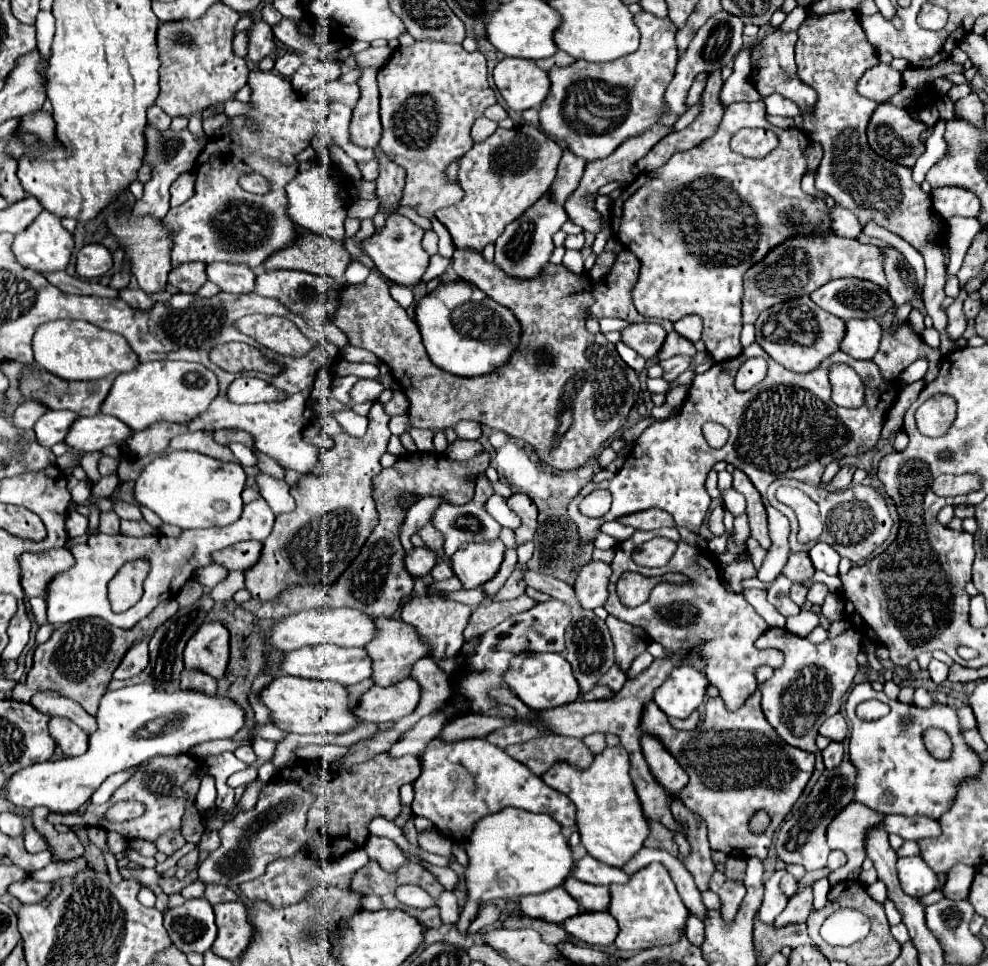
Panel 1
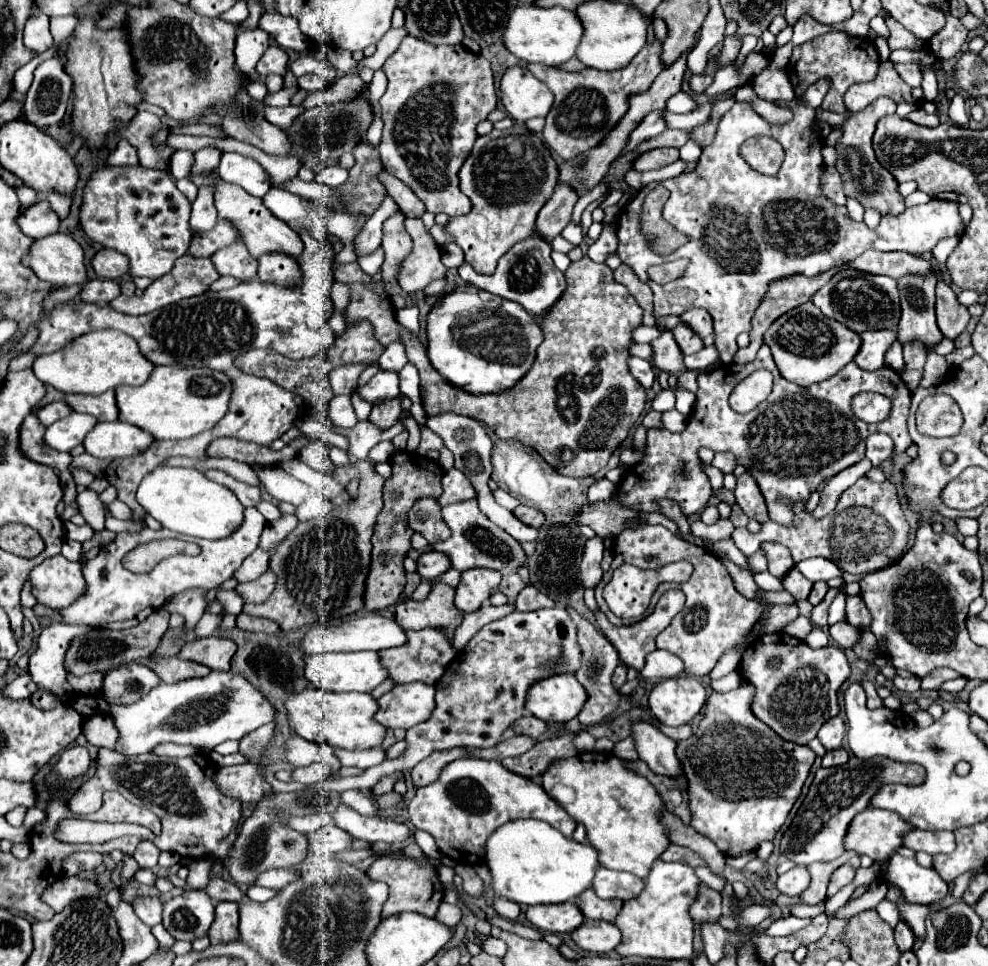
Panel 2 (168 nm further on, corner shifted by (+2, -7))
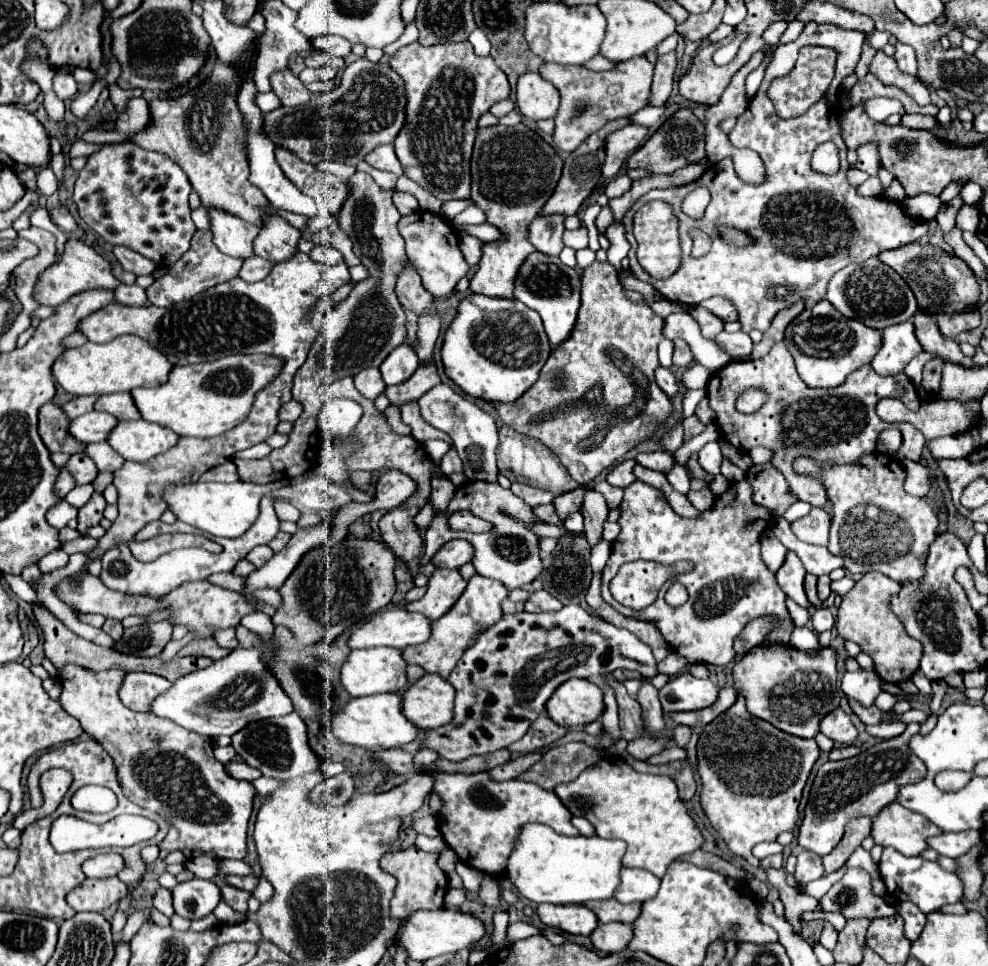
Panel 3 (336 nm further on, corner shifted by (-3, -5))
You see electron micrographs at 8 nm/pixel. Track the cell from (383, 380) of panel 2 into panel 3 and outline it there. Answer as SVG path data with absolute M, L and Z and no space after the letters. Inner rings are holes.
M402 343L380 365L380 373L382 373L382 379L388 387L390 385L400 385L402 381L408 381L414 375L418 365L420 363L418 363L418 357L416 357L414 349L408 343Z

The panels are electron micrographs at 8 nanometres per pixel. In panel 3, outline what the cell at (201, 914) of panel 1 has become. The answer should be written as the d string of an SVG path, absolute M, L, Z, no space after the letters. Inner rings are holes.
M192 879L186 883L178 883L172 889L172 905L174 911L188 919L196 921L210 915L220 903L220 889L206 879Z

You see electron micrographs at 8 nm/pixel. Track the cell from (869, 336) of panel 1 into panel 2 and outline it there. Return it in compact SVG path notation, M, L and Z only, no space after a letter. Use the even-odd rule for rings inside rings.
M893 329L865 331L865 333L861 333L861 339L863 339L863 345L861 345L861 351L859 351L855 363L867 371L877 371L877 369L885 367L885 353L895 343L897 333Z

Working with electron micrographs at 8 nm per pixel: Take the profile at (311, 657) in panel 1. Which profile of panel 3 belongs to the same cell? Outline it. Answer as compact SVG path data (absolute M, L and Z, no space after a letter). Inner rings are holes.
M390 647L356 649L356 651L350 651L344 665L340 667L340 681L352 697L364 697L374 693L396 693L408 685L406 663L400 655L400 649L390 649Z

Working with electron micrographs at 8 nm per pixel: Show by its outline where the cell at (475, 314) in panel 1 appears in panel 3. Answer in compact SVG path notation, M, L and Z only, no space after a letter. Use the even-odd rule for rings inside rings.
M468 295L460 301L442 345L446 375L470 397L484 401L516 401L538 379L550 355L542 319L516 299Z

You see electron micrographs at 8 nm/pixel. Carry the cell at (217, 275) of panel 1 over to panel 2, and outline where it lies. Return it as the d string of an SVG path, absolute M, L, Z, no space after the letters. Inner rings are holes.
M235 241L213 253L213 263L219 275L233 275L243 281L253 279L257 275L257 261L249 255L247 247L241 241Z

